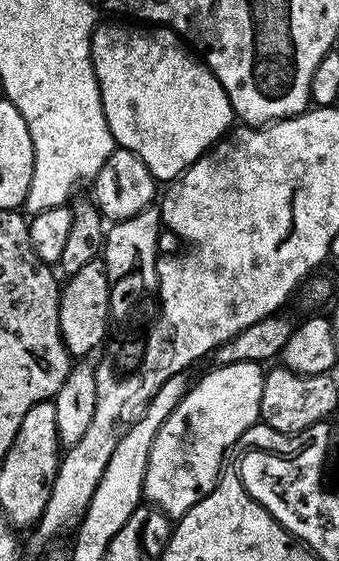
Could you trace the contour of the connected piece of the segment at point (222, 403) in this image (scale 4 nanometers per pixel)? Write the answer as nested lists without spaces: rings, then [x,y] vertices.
[[[242,362],[241,364],[216,365],[195,387],[186,391],[168,419],[161,424],[160,431],[153,440],[152,450],[145,468],[143,498],[150,505],[158,507],[169,519],[178,520],[208,494],[225,465],[223,453],[230,451],[239,437],[260,421],[261,388],[263,387],[264,367],[258,362]]]

